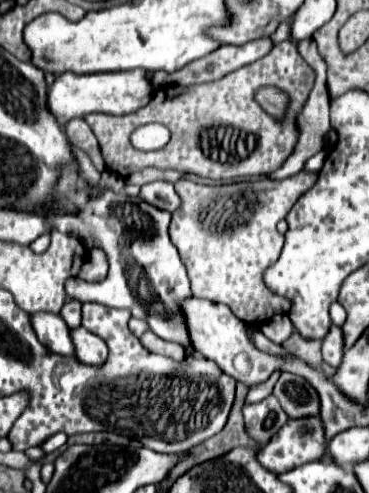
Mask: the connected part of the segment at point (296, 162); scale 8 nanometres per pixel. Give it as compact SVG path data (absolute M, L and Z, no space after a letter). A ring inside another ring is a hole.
M313 39L299 41L299 43L297 43L297 47L299 47L299 53L313 55L313 65L315 65L317 81L315 81L315 87L313 87L313 91L311 91L311 95L309 95L309 99L307 99L307 105L303 107L303 113L299 115L299 131L301 131L301 135L299 135L297 147L295 147L295 151L291 153L291 157L285 161L285 165L283 165L281 169L277 169L275 173L271 173L271 175L269 175L271 179L285 179L285 177L291 177L291 175L295 175L295 173L303 171L303 167L305 167L307 159L309 159L309 157L313 157L315 153L323 151L325 135L327 135L327 133L329 133L329 129L331 129L331 125L329 125L329 101L331 101L331 97L329 97L327 85L325 85L325 71L327 71L327 65L325 65L323 57L317 53L317 45L315 45L315 41L313 41Z

